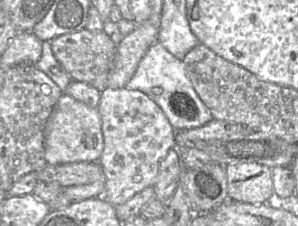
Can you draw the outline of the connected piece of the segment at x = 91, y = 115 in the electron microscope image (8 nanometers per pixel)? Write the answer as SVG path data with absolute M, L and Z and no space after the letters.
M63 92L44 130L45 159L50 165L98 162L104 147L98 108L90 107Z

